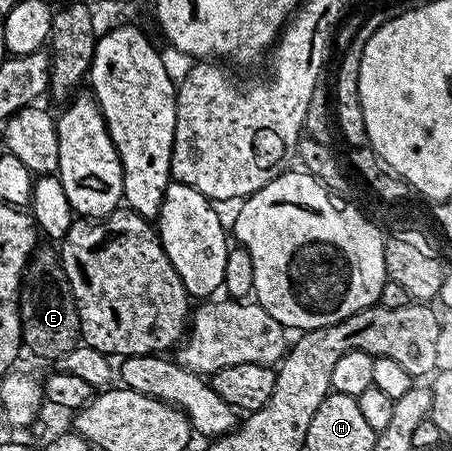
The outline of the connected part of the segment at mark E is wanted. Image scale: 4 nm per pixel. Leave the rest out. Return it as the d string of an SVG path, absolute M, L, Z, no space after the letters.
M35 248L34 256L26 264L26 272L20 294L20 319L22 320L22 344L46 361L57 362L68 356L80 344L80 315L72 287L64 275L61 256L50 249Z

